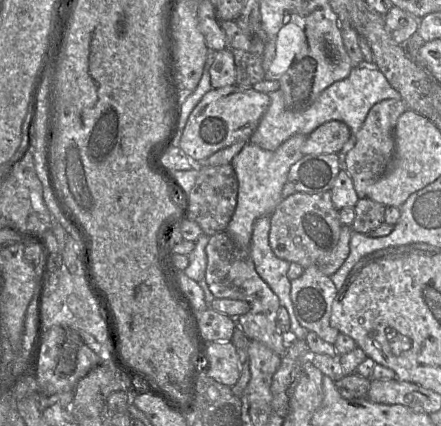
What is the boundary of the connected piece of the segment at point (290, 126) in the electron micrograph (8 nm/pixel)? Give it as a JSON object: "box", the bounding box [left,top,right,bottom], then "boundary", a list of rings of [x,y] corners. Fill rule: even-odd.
{"box":[249,65,402,151],"boundary":[[[370,65],[353,68],[348,77],[326,88],[309,107],[301,111],[294,111],[286,106],[281,89],[268,95],[271,104],[249,142],[269,151],[275,151],[294,135],[308,136],[318,126],[331,120],[347,124],[351,132],[350,137],[353,137],[358,134],[374,104],[385,99],[402,99],[400,93],[390,85],[383,73]]]}

